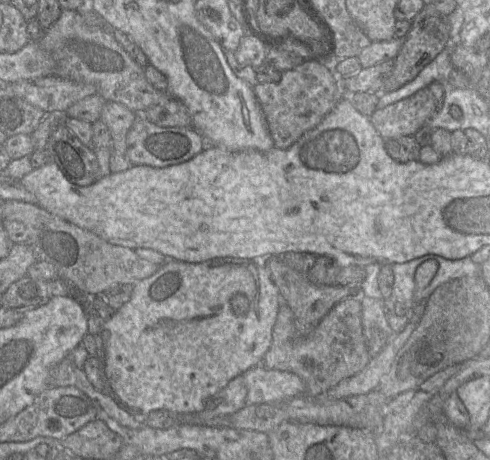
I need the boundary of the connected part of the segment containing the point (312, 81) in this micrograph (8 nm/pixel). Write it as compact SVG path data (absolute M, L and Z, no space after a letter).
M335 56L324 62L305 61L292 70L281 72L282 77L279 82L257 83L253 87L275 148L287 149L291 147L304 133L315 128L341 99L348 96L342 77L339 77L335 72L337 60L334 59Z

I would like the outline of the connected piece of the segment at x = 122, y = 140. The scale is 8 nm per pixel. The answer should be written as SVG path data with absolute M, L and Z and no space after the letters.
M110 101L104 105L99 119L111 133L111 149L124 155L127 149L127 133L136 119L136 113L123 104Z

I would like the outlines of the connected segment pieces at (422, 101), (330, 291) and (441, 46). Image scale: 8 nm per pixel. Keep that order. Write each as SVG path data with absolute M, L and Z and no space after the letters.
M426 87L410 97L376 109L369 118L379 135L386 140L415 135L436 110L436 99Z
M264 255L253 258L251 261L263 266L270 273L273 282L279 289L283 304L287 304L293 311L295 326L299 336L310 334L337 303L353 296L356 289L358 289L357 287L343 287L340 285L316 285L307 278L306 273L301 273L289 267L278 256Z
M426 3L424 8L411 21L411 28L403 39L397 56L392 59L393 69L383 85L383 92L392 92L414 80L448 45L450 45L450 23L448 17L439 13L433 4Z

